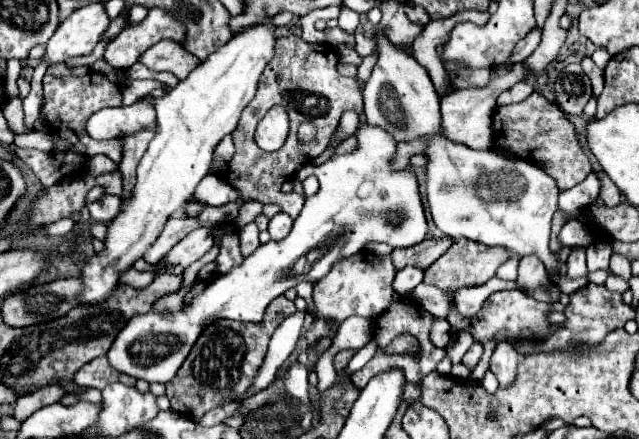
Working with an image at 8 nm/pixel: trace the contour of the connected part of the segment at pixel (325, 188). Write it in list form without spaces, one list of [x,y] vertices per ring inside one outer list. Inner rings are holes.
[[[361,124],[357,132],[359,148],[353,154],[333,156],[323,166],[305,163],[294,173],[295,180],[303,182],[311,175],[319,178],[319,192],[305,200],[299,218],[293,222],[291,234],[285,240],[269,240],[261,244],[241,266],[219,274],[197,294],[189,304],[175,312],[157,312],[151,308],[145,314],[133,316],[121,334],[117,334],[107,352],[109,364],[133,378],[147,382],[169,382],[185,362],[189,350],[201,336],[205,326],[217,320],[261,322],[269,302],[299,282],[321,280],[335,262],[357,254],[367,242],[385,242],[393,248],[409,248],[425,240],[427,220],[419,196],[419,186],[413,172],[391,170],[397,142],[381,128]],[[321,248],[325,254],[305,274],[293,274],[295,262],[309,250]]]

